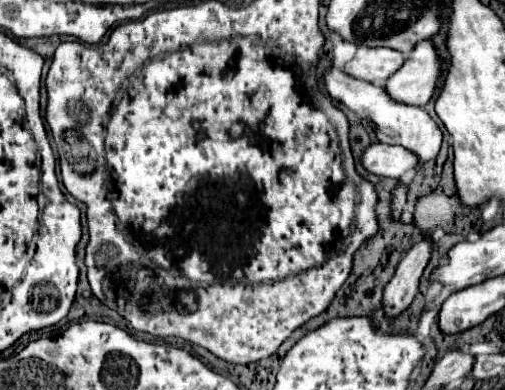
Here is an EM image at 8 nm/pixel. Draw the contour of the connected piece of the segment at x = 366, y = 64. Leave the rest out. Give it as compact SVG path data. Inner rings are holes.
M359 47L357 55L345 63L345 73L369 83L385 83L401 65L405 55L387 47Z

